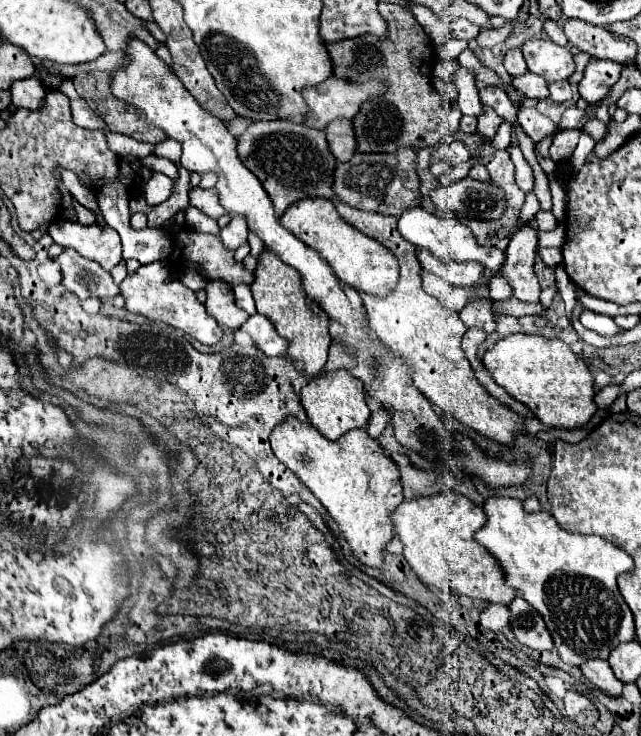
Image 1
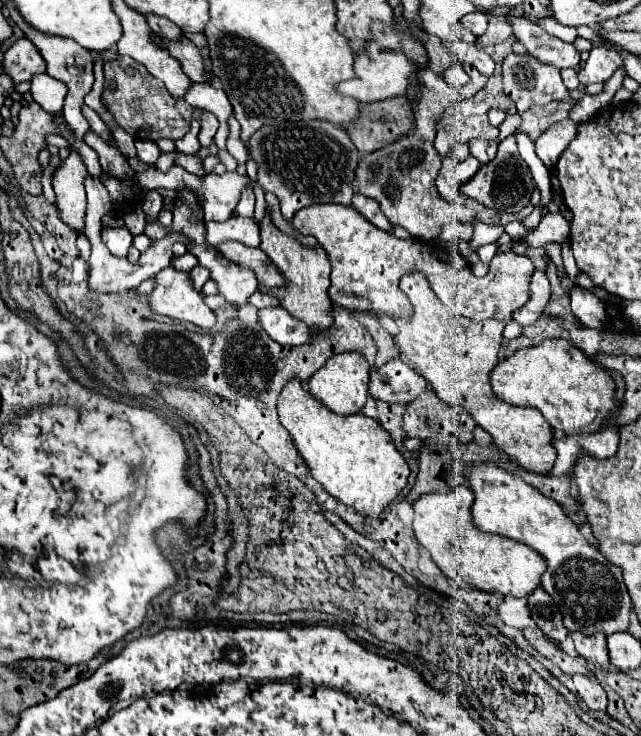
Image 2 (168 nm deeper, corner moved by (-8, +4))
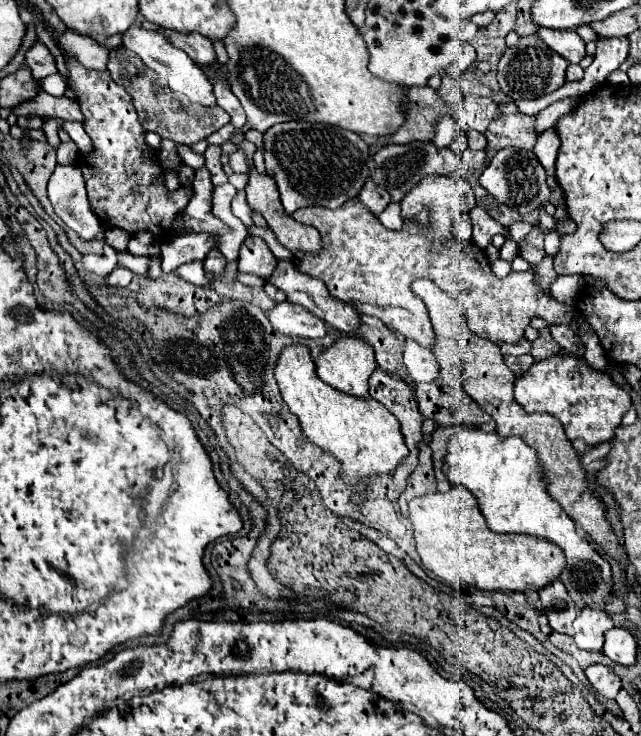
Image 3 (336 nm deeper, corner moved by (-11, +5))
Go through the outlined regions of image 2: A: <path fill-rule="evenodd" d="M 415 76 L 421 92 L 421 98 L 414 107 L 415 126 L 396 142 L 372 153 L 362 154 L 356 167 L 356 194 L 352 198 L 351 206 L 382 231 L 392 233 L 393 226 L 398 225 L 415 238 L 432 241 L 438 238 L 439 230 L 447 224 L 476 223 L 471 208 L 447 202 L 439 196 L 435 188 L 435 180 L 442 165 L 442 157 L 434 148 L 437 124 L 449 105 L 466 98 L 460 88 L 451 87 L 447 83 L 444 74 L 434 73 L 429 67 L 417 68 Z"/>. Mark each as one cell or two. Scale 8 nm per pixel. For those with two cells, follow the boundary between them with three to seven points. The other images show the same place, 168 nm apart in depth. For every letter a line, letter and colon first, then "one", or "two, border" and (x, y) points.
A: two, border (356, 194), (364, 194), (372, 198), (378, 204), (384, 216), (394, 225)

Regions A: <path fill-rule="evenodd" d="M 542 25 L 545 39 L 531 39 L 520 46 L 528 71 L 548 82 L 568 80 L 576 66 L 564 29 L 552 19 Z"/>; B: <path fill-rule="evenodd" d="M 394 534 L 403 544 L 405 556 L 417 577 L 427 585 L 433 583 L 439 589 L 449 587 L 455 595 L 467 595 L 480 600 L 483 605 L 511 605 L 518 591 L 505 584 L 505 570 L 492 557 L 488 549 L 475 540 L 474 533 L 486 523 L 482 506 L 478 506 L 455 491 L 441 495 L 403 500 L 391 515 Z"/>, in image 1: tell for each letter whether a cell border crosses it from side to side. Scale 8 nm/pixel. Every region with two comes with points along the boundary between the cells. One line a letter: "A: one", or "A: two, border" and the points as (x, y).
A: two, border (545, 37), (556, 44), (569, 47)
B: one

